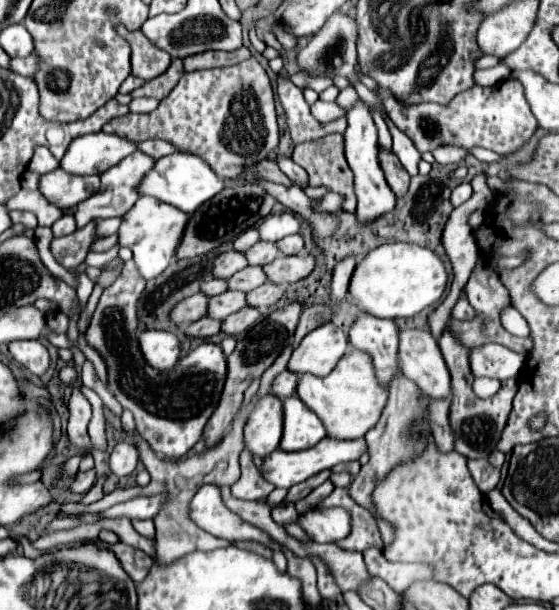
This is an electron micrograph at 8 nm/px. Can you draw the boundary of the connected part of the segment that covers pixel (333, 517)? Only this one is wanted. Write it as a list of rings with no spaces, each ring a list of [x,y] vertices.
[[[312,509],[300,515],[298,523],[316,543],[336,543],[350,533],[350,517],[342,509],[328,509],[318,511]]]

